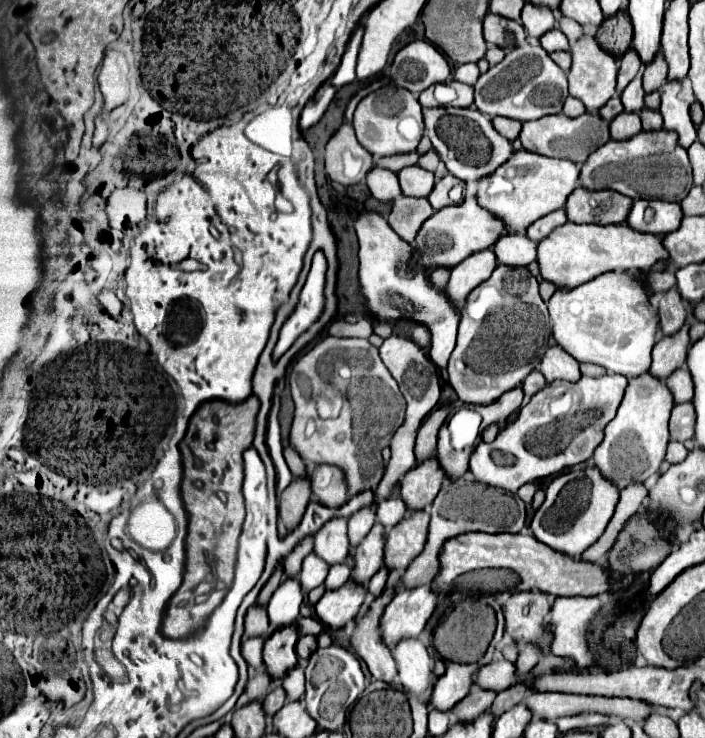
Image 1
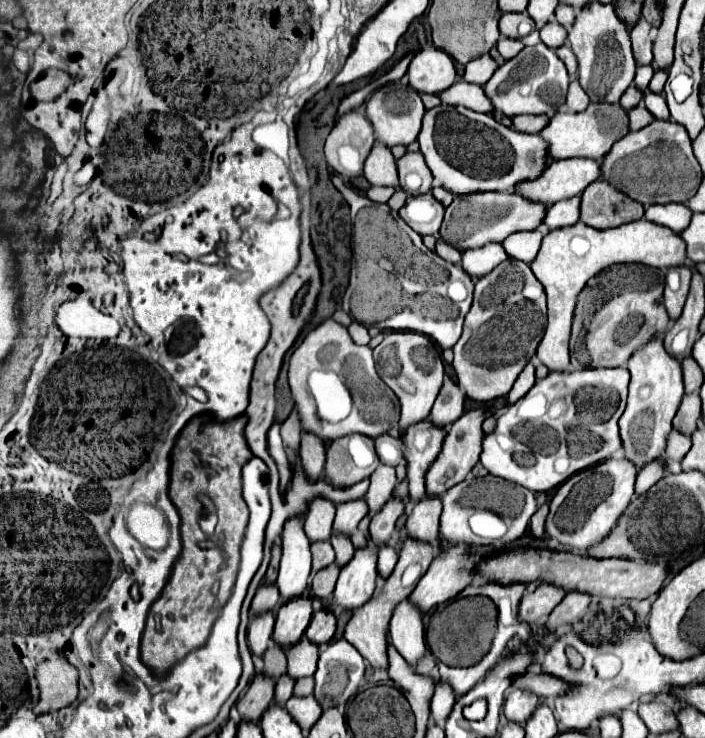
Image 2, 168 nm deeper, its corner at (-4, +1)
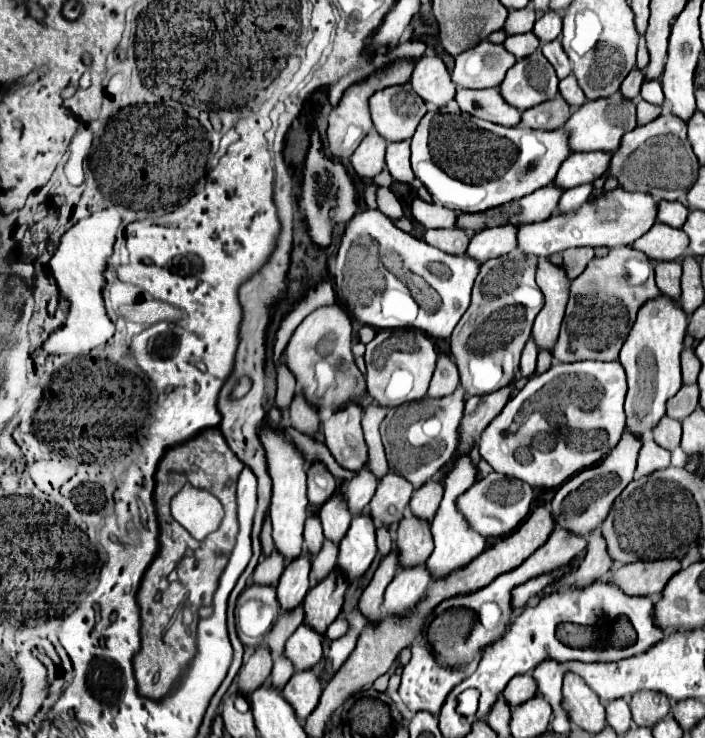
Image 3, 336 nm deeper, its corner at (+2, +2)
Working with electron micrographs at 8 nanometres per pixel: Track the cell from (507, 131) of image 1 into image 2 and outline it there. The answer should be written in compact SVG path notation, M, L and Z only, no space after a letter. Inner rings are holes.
M516 115L512 117L512 127L524 133L540 133L540 129L544 129L544 123L548 121L548 115Z

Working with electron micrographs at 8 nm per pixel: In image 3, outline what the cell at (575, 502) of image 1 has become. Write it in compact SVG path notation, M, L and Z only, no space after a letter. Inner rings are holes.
M624 432L622 440L608 454L606 460L602 460L600 464L596 464L592 468L586 468L586 470L578 472L576 476L572 476L570 480L566 480L556 490L556 494L554 494L552 502L550 502L550 512L554 516L556 528L564 528L568 532L574 532L578 536L588 538L590 532L594 532L606 520L606 516L610 514L610 508L612 508L614 500L632 482L640 446L642 446L642 442L638 438L634 438L630 432Z

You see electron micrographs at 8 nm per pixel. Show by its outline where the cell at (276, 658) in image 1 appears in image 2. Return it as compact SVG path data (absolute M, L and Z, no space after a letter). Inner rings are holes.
M304 593L304 597L294 597L292 601L286 601L276 611L274 641L282 647L296 643L304 635L310 619L312 619L312 597L308 593Z

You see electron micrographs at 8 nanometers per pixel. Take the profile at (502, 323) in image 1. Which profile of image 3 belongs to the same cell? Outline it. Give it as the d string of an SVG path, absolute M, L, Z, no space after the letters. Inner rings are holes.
M516 248L480 266L472 288L474 300L450 336L450 352L460 370L460 384L470 396L494 392L510 384L518 392L524 386L524 380L516 378L520 352L530 338L536 314L544 306L542 292L534 282L536 264L536 256L526 256Z

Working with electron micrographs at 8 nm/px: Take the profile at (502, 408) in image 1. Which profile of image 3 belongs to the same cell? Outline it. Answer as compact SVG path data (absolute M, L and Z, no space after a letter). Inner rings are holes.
M530 338L524 346L524 352L522 352L522 360L520 360L520 374L522 378L530 378L536 370L536 354L538 354L538 348L534 344L534 340Z

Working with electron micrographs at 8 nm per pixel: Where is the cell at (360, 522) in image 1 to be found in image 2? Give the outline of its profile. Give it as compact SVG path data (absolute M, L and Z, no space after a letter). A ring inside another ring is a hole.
M380 465L372 475L370 475L370 489L366 493L366 501L370 507L370 517L380 509L380 505L384 505L390 497L394 487L398 485L396 479L396 471L390 465Z

